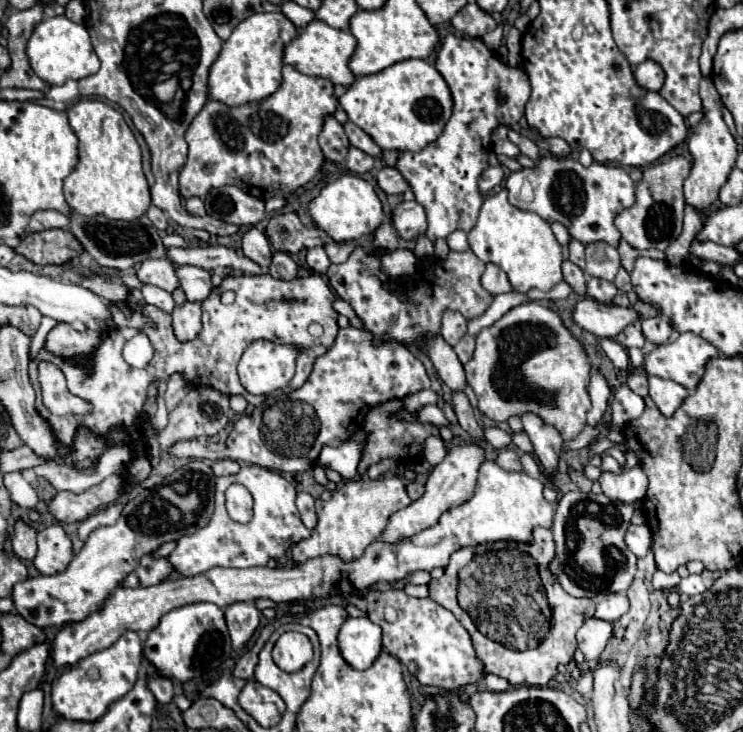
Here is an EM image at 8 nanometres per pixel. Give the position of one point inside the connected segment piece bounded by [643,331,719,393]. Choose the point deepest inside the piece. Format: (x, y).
(683, 359)

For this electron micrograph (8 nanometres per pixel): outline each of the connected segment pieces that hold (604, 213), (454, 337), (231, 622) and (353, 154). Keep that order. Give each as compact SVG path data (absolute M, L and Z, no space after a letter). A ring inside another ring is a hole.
M541 157L535 167L523 167L513 171L505 181L509 189L509 203L541 215L549 223L557 221L567 227L569 235L583 245L595 241L607 241L617 247L621 233L613 225L613 219L625 207L635 203L635 183L629 173L617 165L593 163L591 167L583 167L579 161L571 157Z
M447 309L441 321L441 335L449 345L455 345L467 333L467 319L459 311Z
M247 601L231 603L225 607L225 619L227 619L229 635L233 641L233 649L239 651L247 645L247 641L253 637L255 629L259 627L261 611Z
M351 147L349 149L349 157L347 157L347 167L353 171L353 173L367 173L371 171L375 165L375 159L363 151L359 151L357 147Z

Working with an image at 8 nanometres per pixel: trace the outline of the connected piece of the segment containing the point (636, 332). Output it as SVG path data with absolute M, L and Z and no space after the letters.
M637 323L627 325L615 339L617 339L623 347L627 347L627 349L631 349L631 347L643 349L643 345L645 345L645 335L643 335L643 331L641 331L641 327L639 327Z

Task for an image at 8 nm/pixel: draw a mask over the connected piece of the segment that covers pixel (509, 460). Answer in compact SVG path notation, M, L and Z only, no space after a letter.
M505 447L499 451L497 459L495 459L503 469L507 471L519 471L521 469L521 461L519 461L519 455L513 447Z

